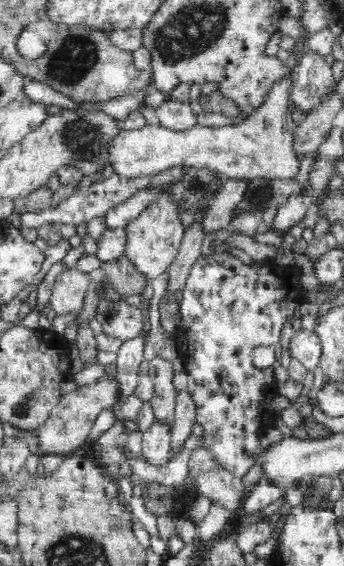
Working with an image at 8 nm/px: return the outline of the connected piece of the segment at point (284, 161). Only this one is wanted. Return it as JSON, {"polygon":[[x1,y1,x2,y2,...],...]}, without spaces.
{"polygon":[[292,81,281,82,274,87,269,95,266,95,266,103,258,108,252,115,240,124,232,124,230,127,201,127,199,125,190,127,185,131,170,130,160,125,146,125,136,131,123,131,119,138,114,141,110,150,110,162,112,169,120,176,127,178,140,177,144,175,158,175,162,171,172,167,209,167,218,170,220,175,226,179,246,180,255,179,263,183,266,179,270,181,294,181,300,173,300,159,294,148,294,124,291,122,289,112,289,97,291,95]]}

